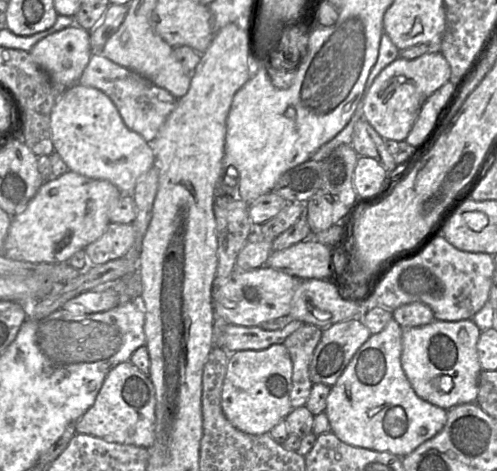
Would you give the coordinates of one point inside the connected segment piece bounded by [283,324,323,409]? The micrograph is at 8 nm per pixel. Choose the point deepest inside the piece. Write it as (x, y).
(301, 344)

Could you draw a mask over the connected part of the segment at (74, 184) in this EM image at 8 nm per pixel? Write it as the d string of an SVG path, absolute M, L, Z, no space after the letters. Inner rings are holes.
M68 170L59 177L45 180L27 206L12 217L4 242L3 255L12 260L31 263L62 263L77 251L99 239L110 224L109 211L122 192L107 180L92 179Z

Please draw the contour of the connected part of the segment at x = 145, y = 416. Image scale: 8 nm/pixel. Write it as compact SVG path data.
M130 361L115 366L106 376L93 405L76 422L76 433L106 442L150 448L155 440L156 397L150 378Z

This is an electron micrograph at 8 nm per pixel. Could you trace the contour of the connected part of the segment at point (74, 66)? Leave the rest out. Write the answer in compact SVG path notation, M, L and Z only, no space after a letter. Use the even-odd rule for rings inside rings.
M71 25L41 39L30 54L52 80L70 87L78 83L92 55L90 33Z

